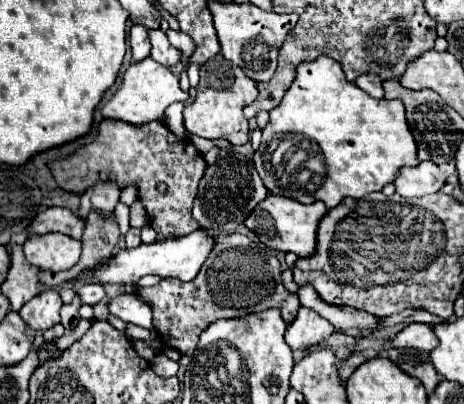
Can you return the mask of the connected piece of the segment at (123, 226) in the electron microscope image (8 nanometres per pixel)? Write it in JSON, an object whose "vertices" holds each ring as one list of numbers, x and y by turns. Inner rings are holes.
{"vertices":[[118,202,118,206,116,206,116,222,118,222,118,228,120,228,120,234,124,236,126,232,128,232,128,206,124,206,122,202]]}

